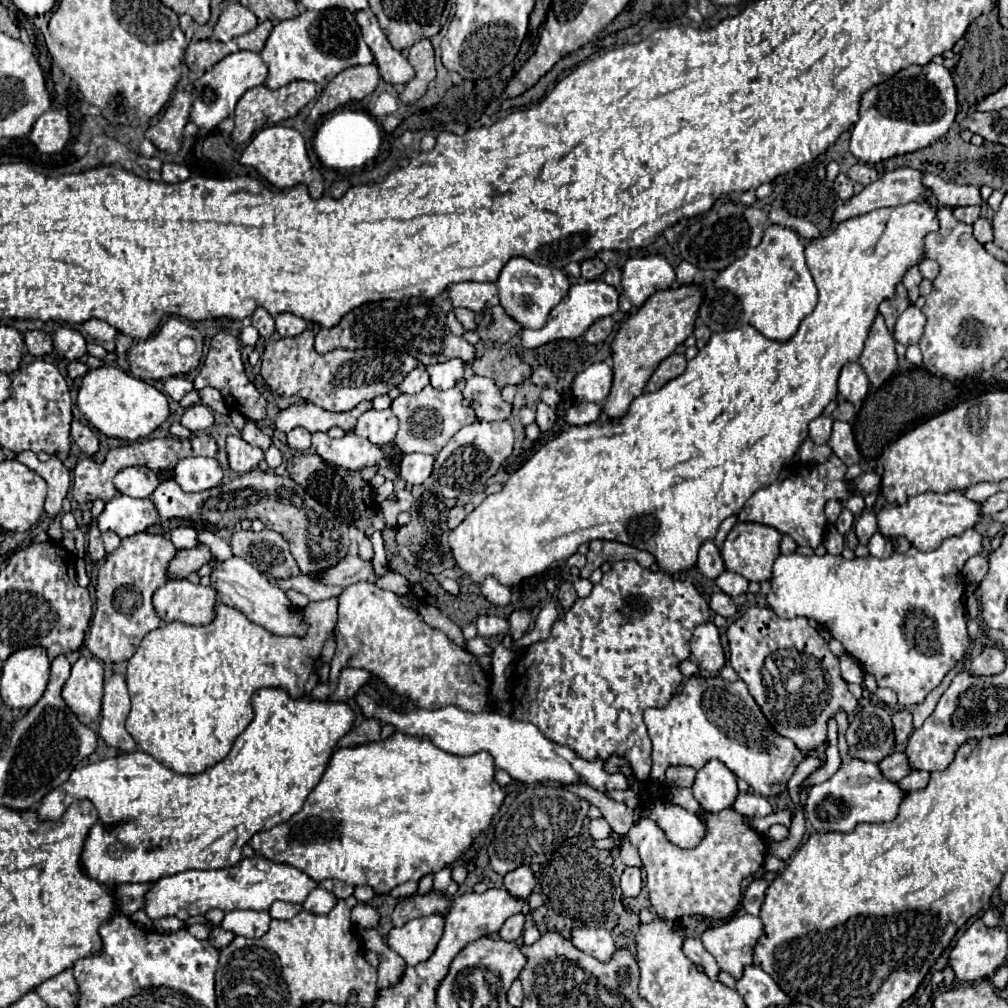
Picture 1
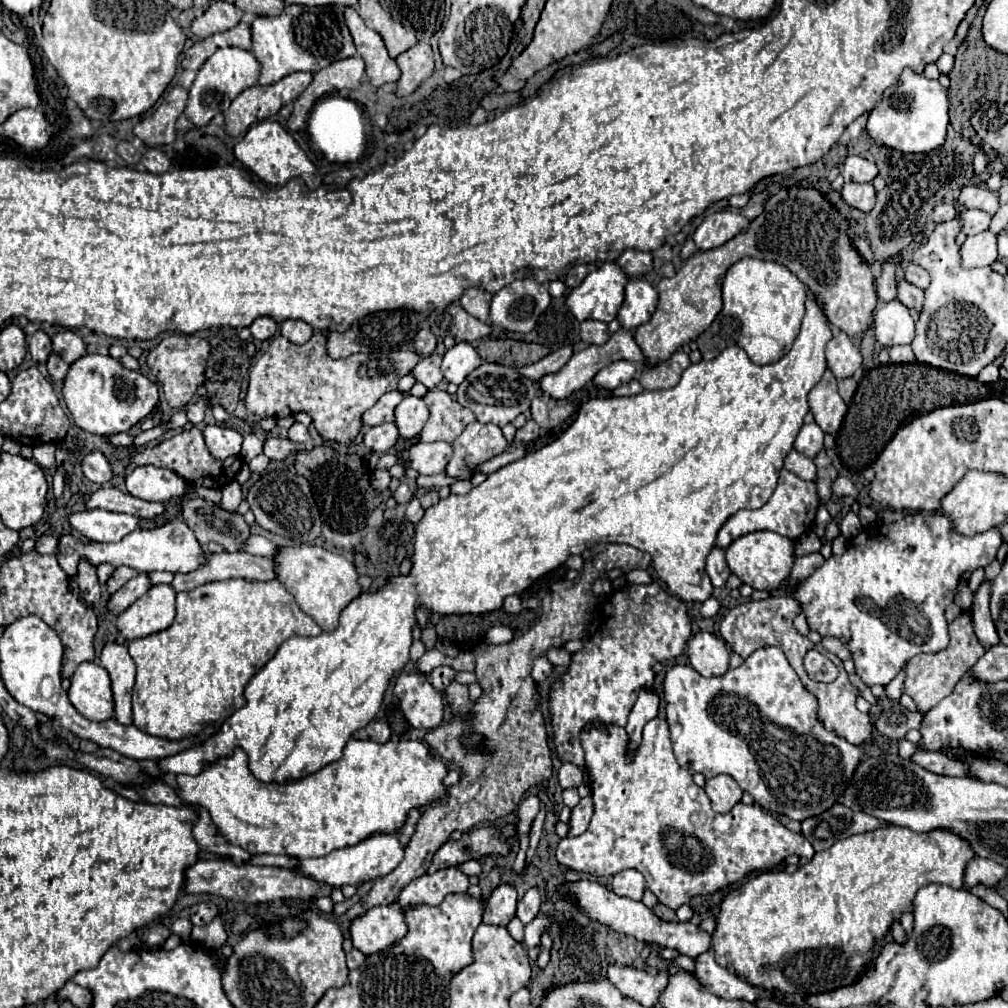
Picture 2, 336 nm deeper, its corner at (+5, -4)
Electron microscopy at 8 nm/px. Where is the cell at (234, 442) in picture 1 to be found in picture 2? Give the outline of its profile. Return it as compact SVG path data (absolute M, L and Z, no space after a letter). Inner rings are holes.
M207 425L203 429L203 437L205 437L205 445L207 445L209 453L215 459L227 459L227 457L239 455L239 451L241 451L243 437L235 429L221 427L221 425Z

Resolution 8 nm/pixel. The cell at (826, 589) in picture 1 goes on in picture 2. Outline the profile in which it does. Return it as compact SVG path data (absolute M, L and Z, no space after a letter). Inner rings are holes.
M911 513L891 525L865 527L857 537L851 539L843 555L833 555L827 559L811 577L797 585L795 593L785 591L785 581L771 595L791 595L799 599L811 629L819 631L821 637L835 635L847 645L847 649L853 653L857 675L865 685L887 685L911 657L947 647L949 635L943 611L953 601L959 579L967 571L987 567L995 559L1001 543L1003 539L997 527L967 537L953 529L953 521L947 515Z

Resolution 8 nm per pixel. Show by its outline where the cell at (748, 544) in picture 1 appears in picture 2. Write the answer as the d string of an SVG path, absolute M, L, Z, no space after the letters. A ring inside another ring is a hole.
M755 531L739 537L733 541L727 549L727 563L731 571L747 585L753 589L765 589L765 591L775 591L779 585L789 577L791 567L795 563L795 553L793 553L793 541L773 533L773 531Z

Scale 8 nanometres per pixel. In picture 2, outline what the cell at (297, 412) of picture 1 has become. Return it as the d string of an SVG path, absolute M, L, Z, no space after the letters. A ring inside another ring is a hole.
M399 389L385 393L369 411L363 413L363 423L373 427L373 425L381 425L385 421L393 421L395 419L395 407L401 403L401 399L405 397L405 393L401 393Z

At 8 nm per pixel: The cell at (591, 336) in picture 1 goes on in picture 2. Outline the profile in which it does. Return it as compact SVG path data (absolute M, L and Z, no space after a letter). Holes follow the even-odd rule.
M587 319L581 323L581 339L587 345L603 345L609 339L609 331L607 331L607 323L603 321L595 321L595 319Z

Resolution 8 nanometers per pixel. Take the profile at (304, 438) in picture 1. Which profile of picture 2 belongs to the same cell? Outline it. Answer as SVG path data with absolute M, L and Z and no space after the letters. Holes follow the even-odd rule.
M293 423L293 425L289 427L289 437L291 437L293 441L307 443L307 441L309 441L309 429L307 429L305 425L301 425L301 423Z

